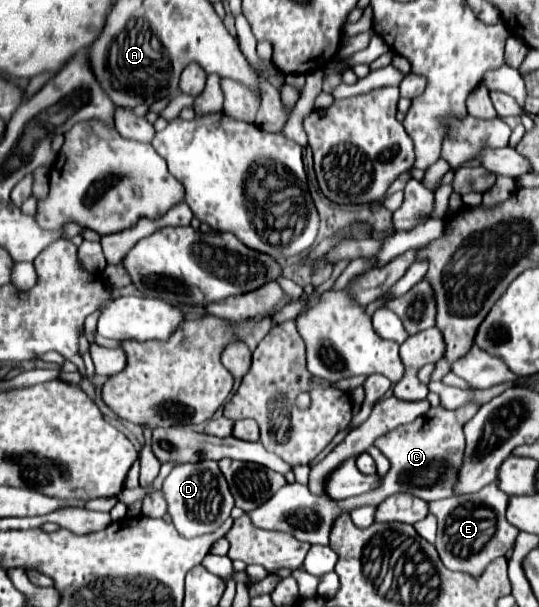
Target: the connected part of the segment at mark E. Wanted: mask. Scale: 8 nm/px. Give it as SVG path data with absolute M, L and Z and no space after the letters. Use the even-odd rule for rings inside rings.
M496 483L486 485L480 493L474 495L458 495L428 503L428 511L438 517L438 537L434 545L442 563L450 571L466 571L478 579L478 575L482 575L482 571L494 559L504 557L514 547L518 529L512 527L504 517L506 503L508 495L502 493Z

